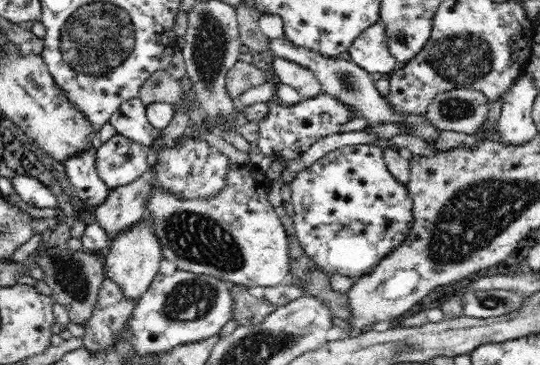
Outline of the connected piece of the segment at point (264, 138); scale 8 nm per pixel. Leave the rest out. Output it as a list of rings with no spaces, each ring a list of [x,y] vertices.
[[[320,93],[318,96],[303,99],[295,105],[282,105],[268,102],[268,114],[259,125],[258,147],[272,161],[290,161],[306,152],[320,138],[340,132],[365,130],[368,120],[357,116],[350,107],[342,105],[334,96]]]

